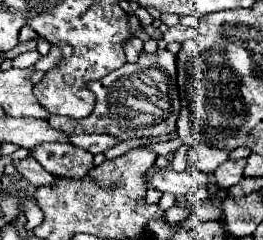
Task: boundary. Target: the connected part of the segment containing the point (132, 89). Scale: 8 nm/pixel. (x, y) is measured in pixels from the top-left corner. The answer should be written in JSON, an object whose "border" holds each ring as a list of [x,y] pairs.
{"border":[[[159,49],[157,53],[143,51],[135,63],[125,63],[115,73],[109,73],[99,81],[91,81],[91,85],[87,83],[87,89],[97,97],[93,113],[85,119],[51,115],[51,127],[67,133],[109,133],[121,141],[157,137],[175,131],[181,103],[177,89],[177,55],[169,49]]]}

